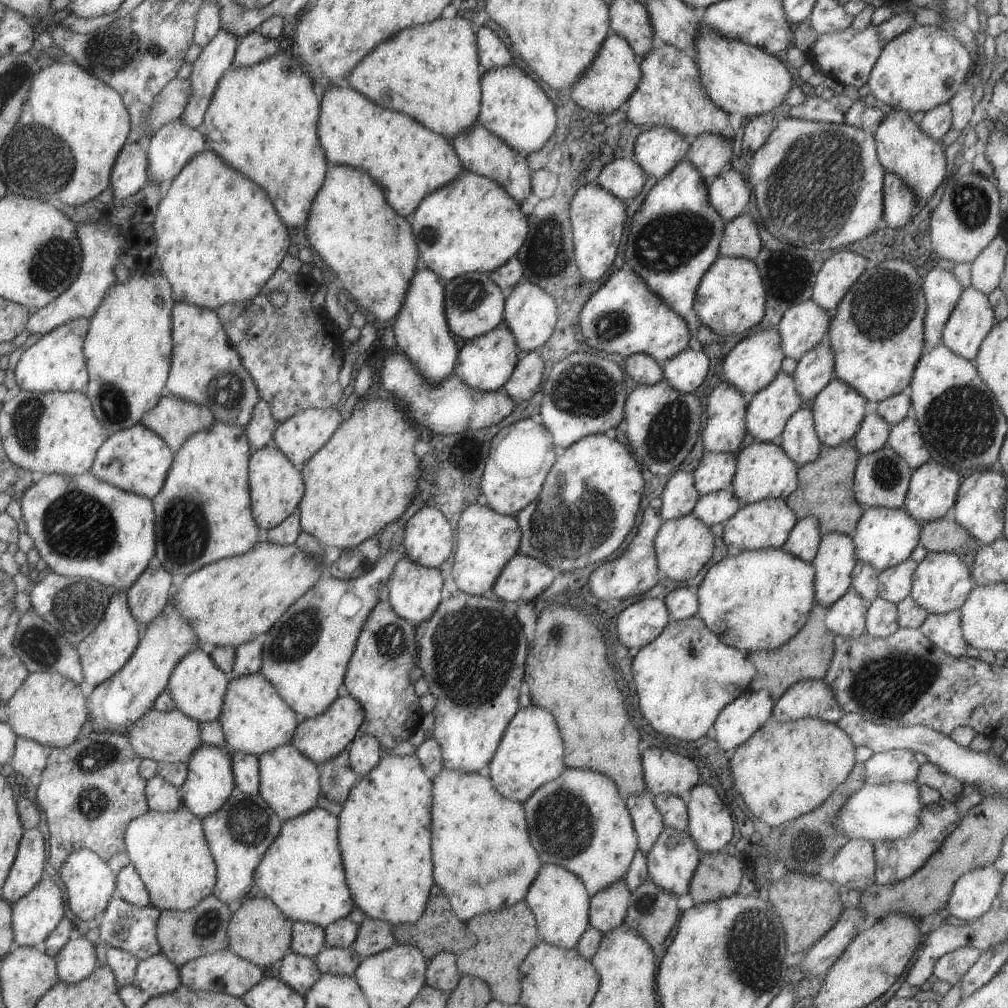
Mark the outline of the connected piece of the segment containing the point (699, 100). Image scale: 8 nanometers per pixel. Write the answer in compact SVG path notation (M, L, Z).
M654 41L647 54L638 59L638 65L640 81L625 102L629 122L644 128L668 126L682 134L689 145L699 133L720 134L733 140L728 114L716 107L704 92L694 60L685 51L663 41Z

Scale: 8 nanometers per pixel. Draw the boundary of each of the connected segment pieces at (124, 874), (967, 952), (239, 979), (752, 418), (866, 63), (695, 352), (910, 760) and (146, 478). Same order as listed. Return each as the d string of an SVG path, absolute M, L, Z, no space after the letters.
M131 863L126 864L119 872L116 872L115 878L115 894L117 896L138 907L151 906L143 881Z
M957 947L937 959L932 974L939 981L945 981L951 986L957 984L960 978L968 972L971 965L979 958L980 953L981 951L975 947Z
M225 949L188 960L183 966L178 967L178 975L180 984L191 990L225 993L239 998L261 980L263 970Z
M779 371L766 387L749 397L746 404L746 432L753 440L776 442L788 416L803 406L793 377Z
M871 23L862 29L855 30L847 27L839 32L821 33L805 54L807 54L808 62L816 63L818 70L824 73L827 79L831 78L840 86L853 86L859 89L866 84L870 70L879 58L883 45L878 25Z
M690 345L661 363L663 379L679 392L693 392L707 376L708 364L707 355L702 349Z
M909 749L873 753L863 763L867 784L909 783L915 780L919 764Z
M139 422L110 434L103 444L99 445L88 471L99 480L115 485L121 490L152 499L163 486L173 455L159 435Z

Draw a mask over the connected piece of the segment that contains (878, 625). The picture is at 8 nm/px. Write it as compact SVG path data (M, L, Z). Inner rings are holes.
M875 597L866 608L865 630L872 637L886 637L898 627L896 604Z

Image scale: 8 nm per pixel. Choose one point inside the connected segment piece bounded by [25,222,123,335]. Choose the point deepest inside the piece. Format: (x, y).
(100, 245)

